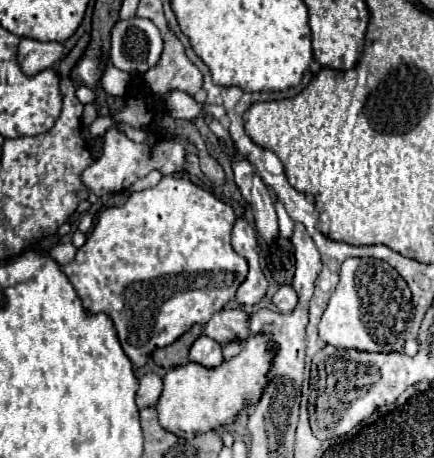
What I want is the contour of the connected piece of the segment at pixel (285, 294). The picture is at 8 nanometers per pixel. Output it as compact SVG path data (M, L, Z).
M281 286L271 300L279 312L291 312L297 306L297 294L291 286Z

